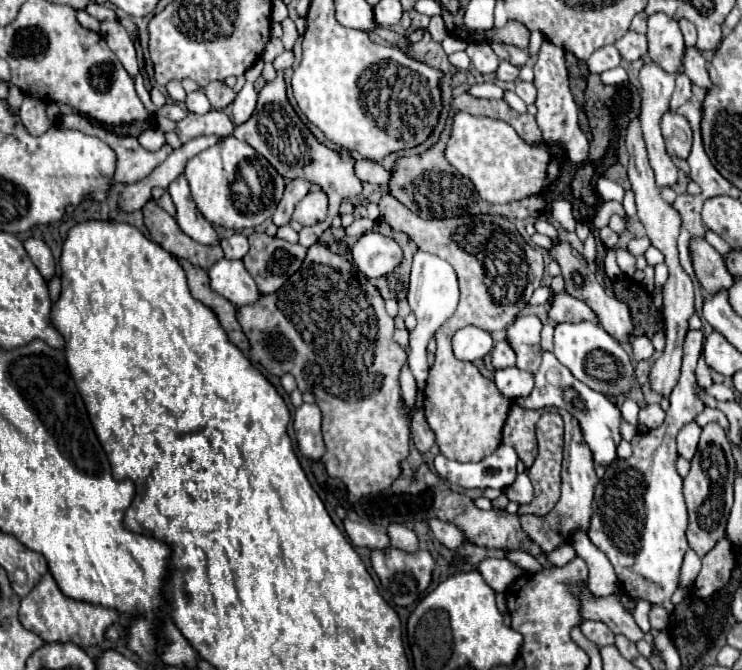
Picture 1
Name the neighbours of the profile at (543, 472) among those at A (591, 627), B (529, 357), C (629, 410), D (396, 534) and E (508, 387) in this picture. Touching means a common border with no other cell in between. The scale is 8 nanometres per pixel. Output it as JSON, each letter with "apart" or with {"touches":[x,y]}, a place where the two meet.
{"A":"apart","B":"apart","C":"apart","D":"apart","E":"apart"}

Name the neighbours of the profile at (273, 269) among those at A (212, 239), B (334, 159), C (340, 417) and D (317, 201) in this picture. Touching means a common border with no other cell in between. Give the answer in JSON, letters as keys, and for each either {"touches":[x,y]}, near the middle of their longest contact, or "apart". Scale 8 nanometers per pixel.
{"A":"apart","B":{"touches":[302,245]},"C":{"touches":[288,277]},"D":"apart"}

